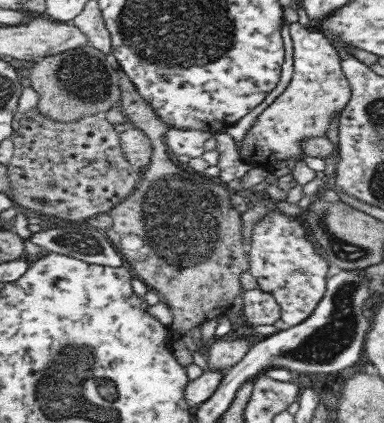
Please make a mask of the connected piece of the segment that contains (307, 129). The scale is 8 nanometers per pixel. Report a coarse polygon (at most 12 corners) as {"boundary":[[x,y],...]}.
{"boundary":[[289,25],[294,73],[241,154],[271,170],[304,160],[350,99],[330,39]]}

